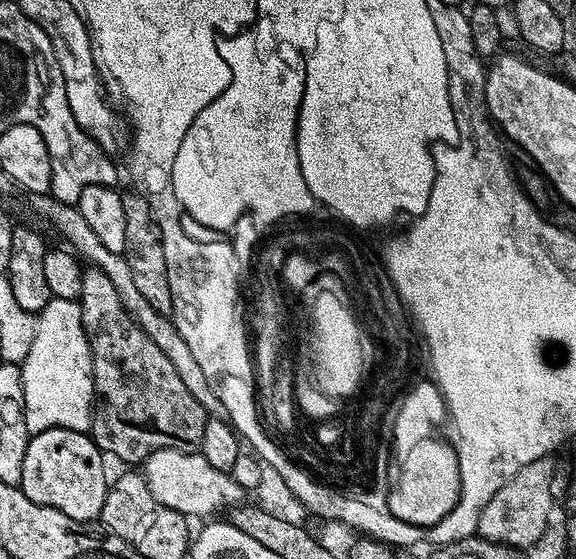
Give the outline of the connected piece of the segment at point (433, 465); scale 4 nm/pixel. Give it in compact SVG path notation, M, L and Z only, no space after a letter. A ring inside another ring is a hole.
M432 437L429 441L420 441L411 450L402 456L401 469L397 481L388 492L387 504L390 512L393 513L396 522L400 524L413 525L426 529L442 521L446 515L456 507L460 497L460 465L456 456L454 446L450 442L439 441L439 438Z

